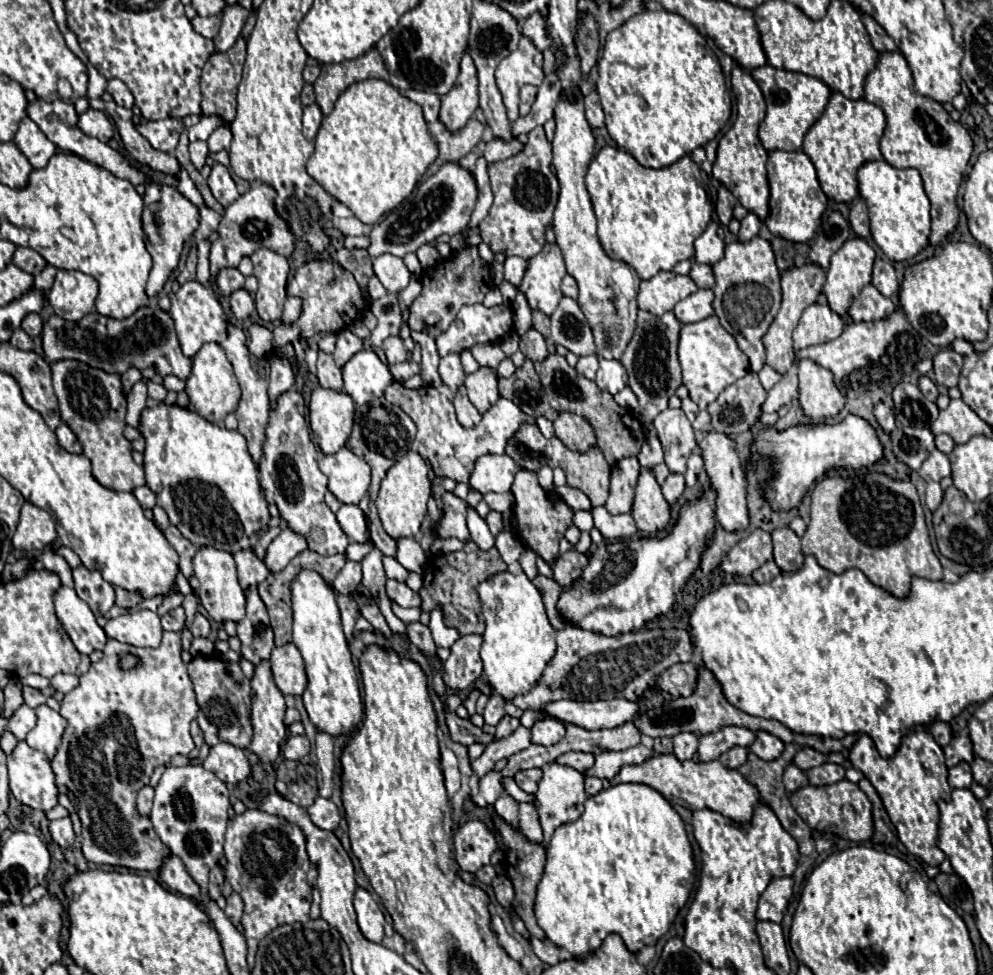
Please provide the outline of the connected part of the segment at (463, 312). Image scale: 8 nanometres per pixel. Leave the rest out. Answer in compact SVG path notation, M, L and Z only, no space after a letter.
M484 304L462 306L446 332L436 338L440 356L460 354L482 342L498 342L512 332L512 308L508 304L486 308Z

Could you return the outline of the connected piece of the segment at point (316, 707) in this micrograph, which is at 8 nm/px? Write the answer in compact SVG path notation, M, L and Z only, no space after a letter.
M304 570L292 584L292 608L294 644L306 662L308 674L308 688L302 698L310 722L318 732L326 732L330 736L350 734L362 720L364 704L360 698L356 668L342 632L336 592L324 584L320 574Z

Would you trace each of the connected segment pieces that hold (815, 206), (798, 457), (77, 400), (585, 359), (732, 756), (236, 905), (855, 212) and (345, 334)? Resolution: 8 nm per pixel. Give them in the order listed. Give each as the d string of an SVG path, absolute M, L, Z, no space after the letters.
M774 150L768 158L768 184L770 184L770 214L764 220L768 230L774 236L782 236L790 242L810 242L822 222L822 214L826 210L826 194L822 192L814 164L810 158L798 152Z
M846 416L840 424L820 426L792 426L784 432L760 430L752 452L774 460L774 480L768 484L766 498L774 510L790 510L800 504L814 480L822 478L832 468L862 468L872 466L882 458L882 444L874 428L860 416Z
M60 360L52 364L54 392L60 402L62 422L66 422L84 446L84 456L92 462L94 478L116 492L132 492L144 486L144 470L132 460L130 442L122 430L126 426L126 396L120 392L120 376L90 368L78 360Z
M582 356L582 358L578 358L576 370L578 370L582 376L594 380L596 370L598 370L598 358L596 358L596 356Z
M734 746L730 750L726 750L718 760L726 766L726 768L738 768L746 762L746 756L748 756L748 750L742 748L742 746Z
M234 892L230 898L228 898L228 904L226 904L226 910L224 914L228 916L228 920L238 926L240 924L240 918L242 918L242 910L244 910L244 902L240 900L240 896Z
M864 200L854 202L848 220L858 238L870 238L870 222L868 222L868 210L866 210Z
M344 328L342 332L338 332L338 340L336 340L336 350L332 354L334 362L338 368L342 368L356 352L362 350L362 338L358 338L356 334L352 334L348 328Z

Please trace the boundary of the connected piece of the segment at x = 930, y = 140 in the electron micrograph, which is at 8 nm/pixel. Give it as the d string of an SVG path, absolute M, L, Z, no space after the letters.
M886 50L878 54L874 70L868 72L864 80L864 100L880 106L886 114L886 130L880 140L884 160L896 168L916 168L922 174L926 194L932 202L930 244L938 246L958 222L956 196L972 154L968 132L960 122L950 118L942 104L936 104L936 100L928 100L914 90L910 66L900 52Z

